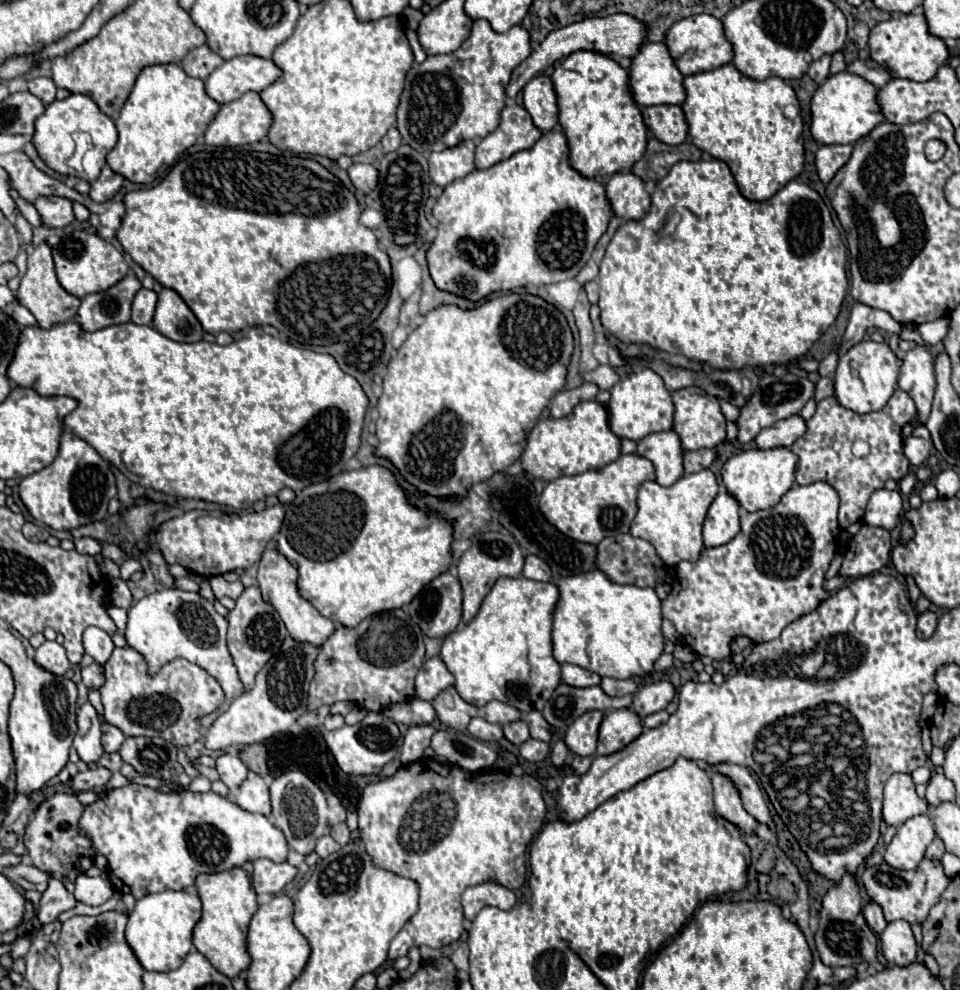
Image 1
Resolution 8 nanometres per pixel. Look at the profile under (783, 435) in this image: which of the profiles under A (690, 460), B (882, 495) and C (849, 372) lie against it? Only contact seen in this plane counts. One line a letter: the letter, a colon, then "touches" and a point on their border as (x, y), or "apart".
A: apart
B: apart
C: apart

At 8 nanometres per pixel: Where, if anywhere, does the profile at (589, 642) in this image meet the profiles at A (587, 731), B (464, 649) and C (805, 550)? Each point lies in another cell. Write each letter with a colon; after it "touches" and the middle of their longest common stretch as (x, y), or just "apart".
A: apart
B: touches (551, 624)
C: touches (660, 610)

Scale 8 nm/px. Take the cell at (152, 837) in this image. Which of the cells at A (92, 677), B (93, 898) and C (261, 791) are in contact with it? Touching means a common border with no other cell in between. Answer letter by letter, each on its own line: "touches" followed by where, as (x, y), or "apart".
A: apart
B: touches (110, 881)
C: touches (251, 812)

